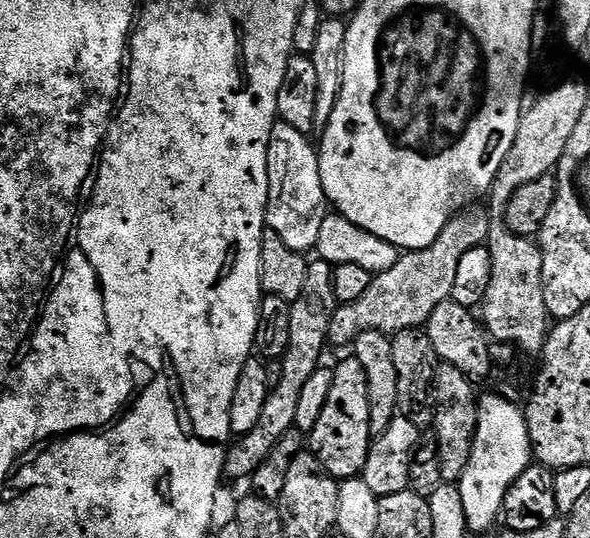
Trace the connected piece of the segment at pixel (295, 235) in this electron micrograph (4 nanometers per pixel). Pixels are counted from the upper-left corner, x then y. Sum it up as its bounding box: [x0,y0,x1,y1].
[266,120,329,252]

